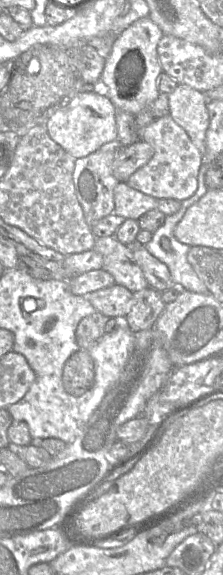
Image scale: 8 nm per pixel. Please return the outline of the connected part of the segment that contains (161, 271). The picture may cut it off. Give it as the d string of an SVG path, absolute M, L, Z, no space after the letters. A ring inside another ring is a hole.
M135 240L133 245L126 245L126 246L131 246L134 260L135 260L136 264L142 269L143 274L148 282L149 287L151 287L159 292L163 292L163 291L171 289L175 286L175 283L172 279L172 276L170 274L168 266L165 263L161 262L156 257L154 257L145 248L144 245L138 243Z

